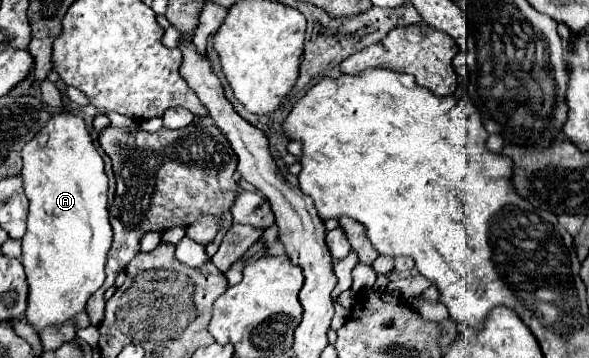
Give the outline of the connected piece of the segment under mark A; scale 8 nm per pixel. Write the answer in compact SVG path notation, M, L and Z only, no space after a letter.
M67 111L51 113L47 125L43 125L43 129L23 147L21 157L21 179L25 195L29 197L27 233L23 235L21 255L21 263L29 281L29 303L25 317L37 327L37 331L45 329L47 325L59 327L69 319L75 319L77 329L85 328L90 325L90 319L85 313L85 303L105 281L105 255L111 247L113 237L107 209L105 163L93 145L85 121Z

